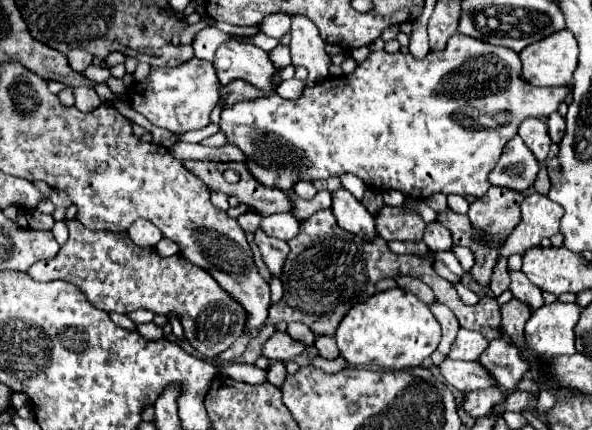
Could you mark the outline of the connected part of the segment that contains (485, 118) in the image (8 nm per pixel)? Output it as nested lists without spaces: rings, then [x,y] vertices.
[[[453,34],[449,38],[449,44],[445,50],[441,52],[429,52],[423,60],[415,60],[411,54],[387,54],[387,52],[371,52],[369,58],[359,64],[355,68],[353,74],[341,76],[341,78],[333,78],[333,80],[325,80],[317,86],[309,86],[301,98],[297,100],[285,100],[277,94],[273,96],[263,96],[257,100],[247,100],[241,104],[233,104],[233,108],[225,108],[221,112],[221,130],[227,134],[229,144],[237,146],[239,150],[245,152],[249,164],[249,172],[261,180],[261,184],[265,186],[273,186],[273,188],[281,188],[281,190],[289,190],[293,188],[295,182],[299,180],[321,180],[321,178],[329,178],[329,176],[341,176],[345,172],[351,172],[355,176],[359,176],[367,186],[373,188],[381,188],[381,190],[401,190],[405,196],[409,198],[429,198],[435,192],[441,194],[461,194],[461,196],[475,196],[481,198],[487,190],[489,190],[489,172],[493,170],[493,166],[497,164],[505,144],[517,134],[517,128],[523,120],[527,118],[537,118],[537,120],[547,120],[553,112],[557,112],[559,104],[565,102],[567,94],[571,92],[571,86],[557,86],[557,88],[537,88],[529,82],[523,80],[521,76],[521,60],[519,54],[509,50],[509,48],[501,48],[501,46],[489,46],[481,40],[473,40],[469,36],[461,36],[461,34]]]

